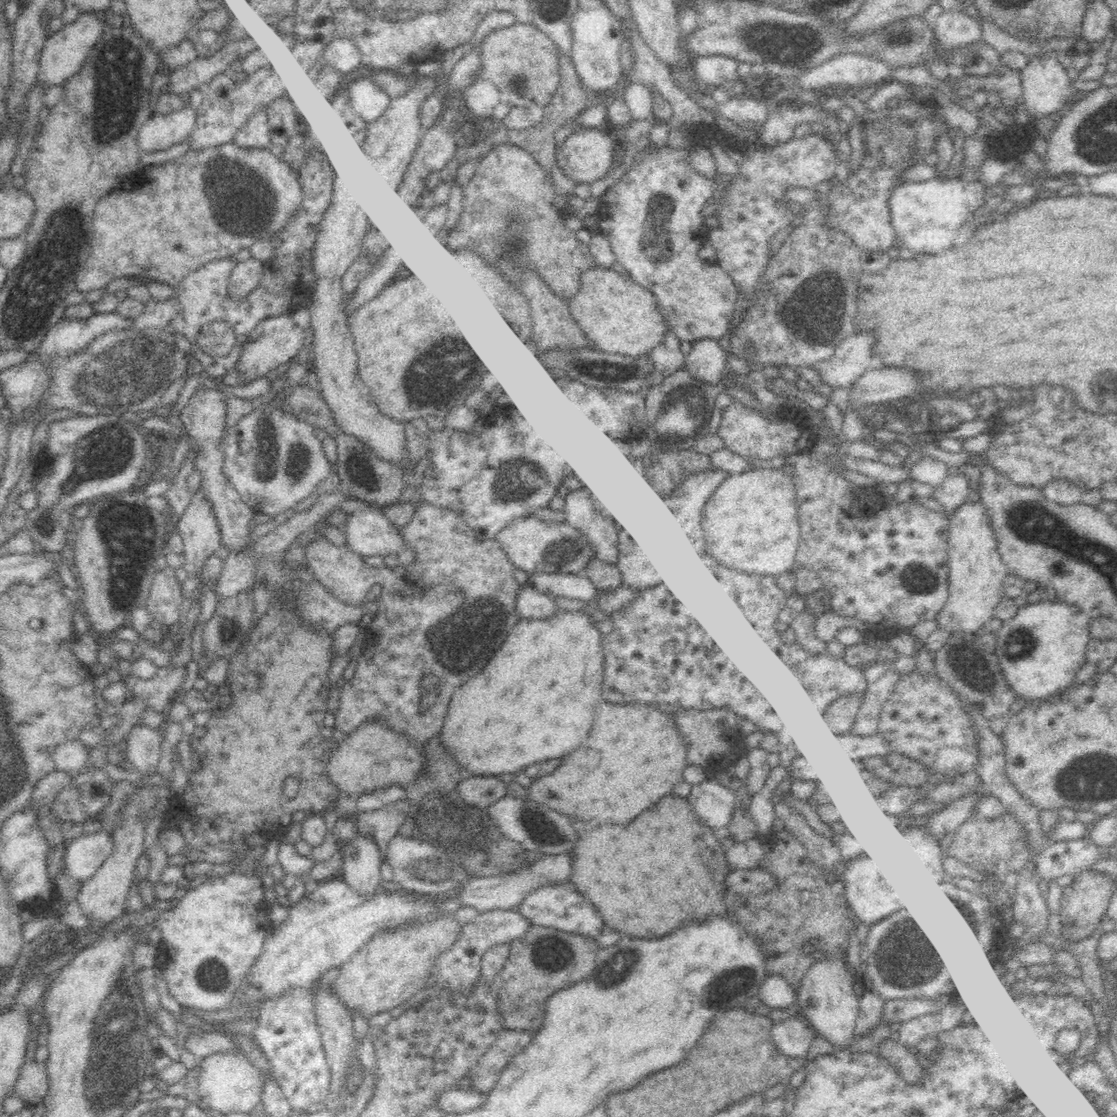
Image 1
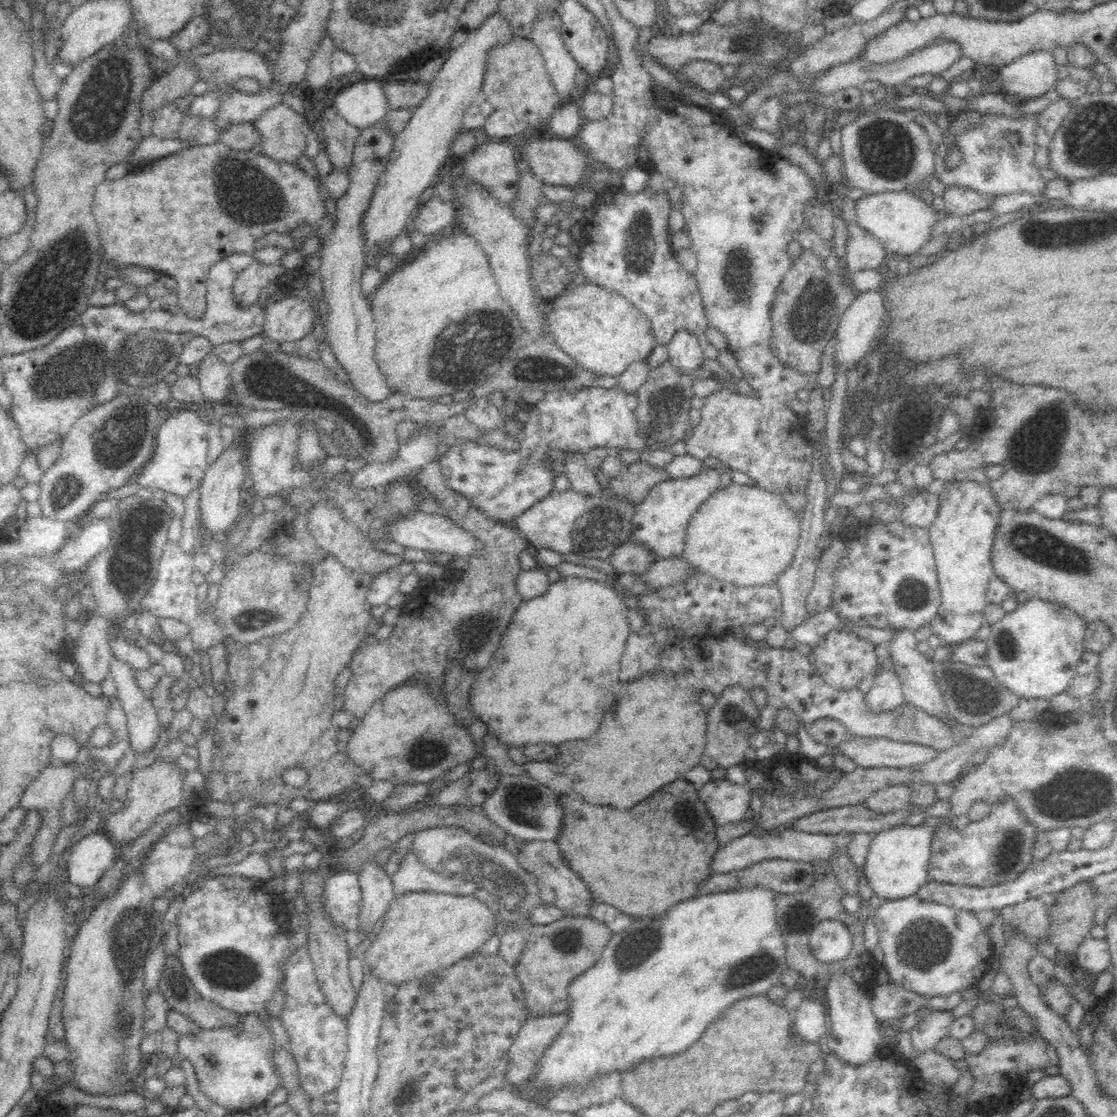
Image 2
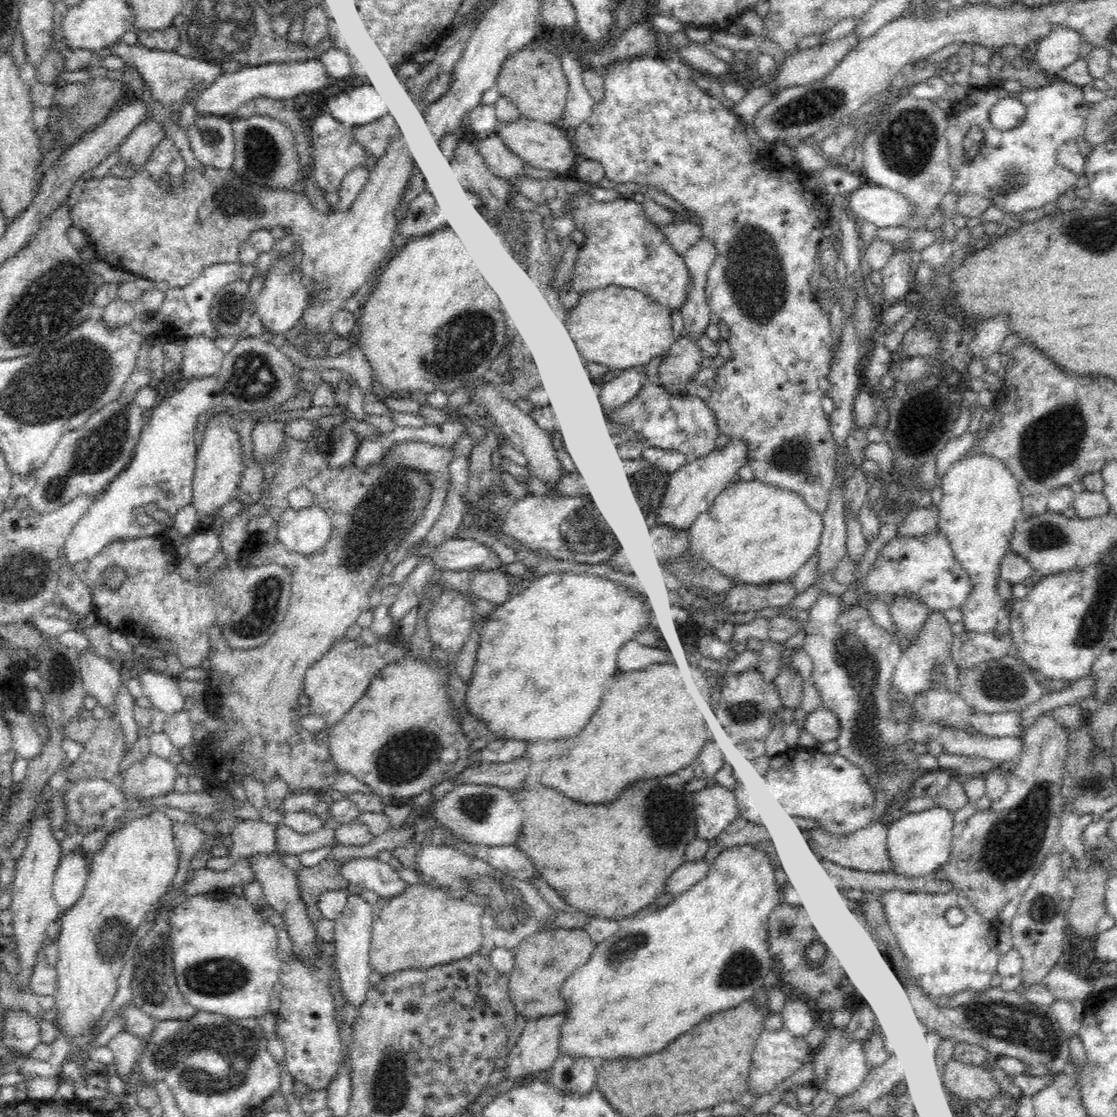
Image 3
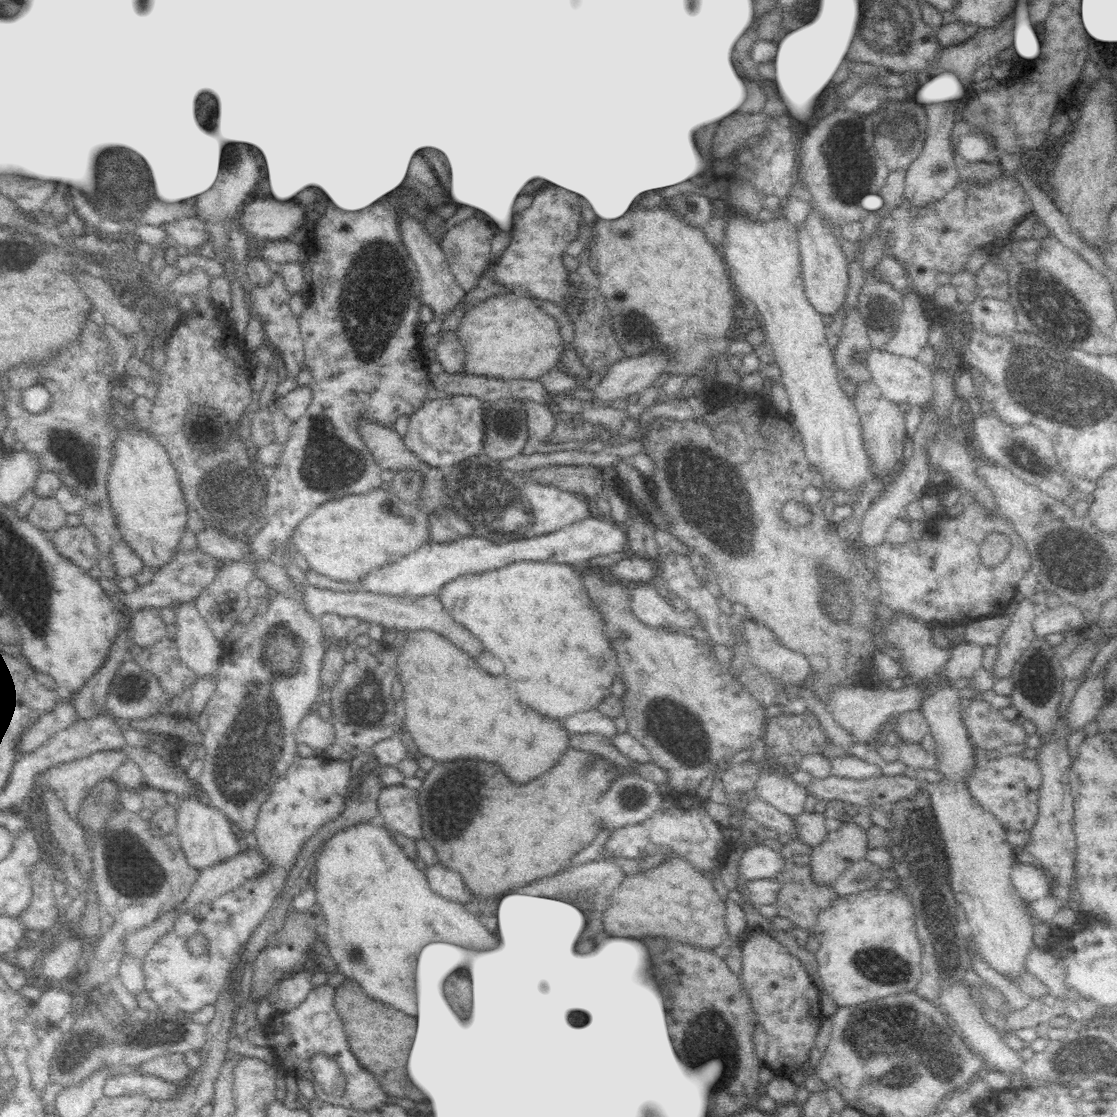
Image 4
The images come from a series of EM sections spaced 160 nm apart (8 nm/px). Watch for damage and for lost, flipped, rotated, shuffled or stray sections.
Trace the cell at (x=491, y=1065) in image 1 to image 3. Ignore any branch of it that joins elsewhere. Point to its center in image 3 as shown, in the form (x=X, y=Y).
(x=539, y=1044)

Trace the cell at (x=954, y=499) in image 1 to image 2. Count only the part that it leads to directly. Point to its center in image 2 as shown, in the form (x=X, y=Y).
(x=920, y=513)

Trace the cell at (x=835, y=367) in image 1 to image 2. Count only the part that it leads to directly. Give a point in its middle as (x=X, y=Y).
(x=858, y=327)

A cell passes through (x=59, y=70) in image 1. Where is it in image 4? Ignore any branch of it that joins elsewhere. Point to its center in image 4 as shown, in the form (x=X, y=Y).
(x=983, y=5)

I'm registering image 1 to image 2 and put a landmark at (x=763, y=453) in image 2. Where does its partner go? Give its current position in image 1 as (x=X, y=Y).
(x=779, y=441)

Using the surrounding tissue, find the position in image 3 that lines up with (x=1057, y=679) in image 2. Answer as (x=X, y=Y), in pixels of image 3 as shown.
(x=1077, y=668)

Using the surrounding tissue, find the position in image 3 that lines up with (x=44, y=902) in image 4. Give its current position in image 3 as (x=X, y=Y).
(x=1085, y=895)

